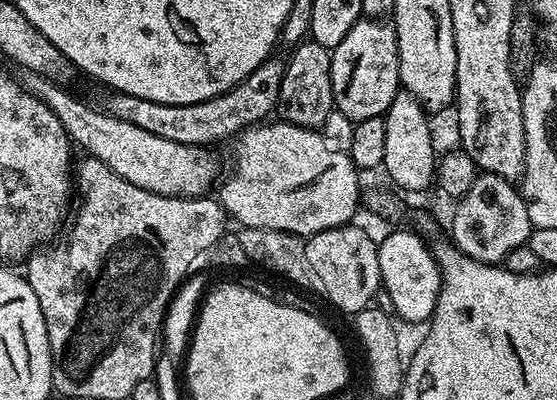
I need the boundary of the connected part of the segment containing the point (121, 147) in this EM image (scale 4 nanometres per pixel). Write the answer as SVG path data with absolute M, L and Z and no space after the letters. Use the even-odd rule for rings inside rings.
M31 70L24 72L23 86L35 97L39 97L59 117L65 132L78 148L86 147L92 158L103 161L112 171L119 173L133 185L147 189L151 193L159 193L167 197L179 199L196 199L210 194L209 191L218 182L222 174L217 159L208 146L192 147L179 145L175 141L167 141L164 137L155 137L155 133L147 133L147 129L139 129L139 125L131 125L131 121L119 121L119 117L111 117L106 111L84 103L73 95L68 95L60 83L53 83L47 77Z

